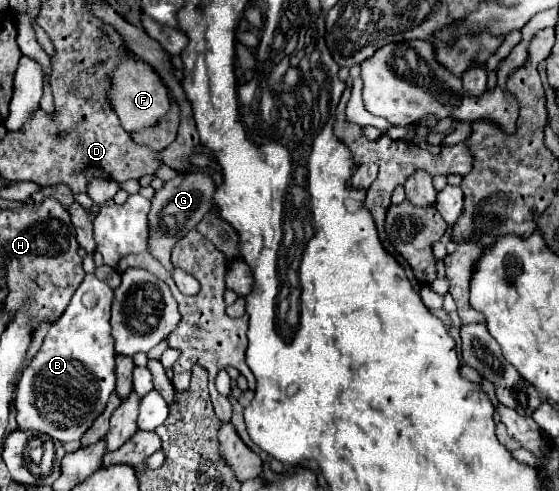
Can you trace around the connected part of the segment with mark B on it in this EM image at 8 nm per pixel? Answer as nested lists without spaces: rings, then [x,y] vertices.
[[[86,275],[62,317],[50,327],[40,351],[24,369],[16,389],[16,423],[22,431],[76,441],[102,415],[114,391],[114,339],[110,335],[110,303],[114,291],[96,275]]]

